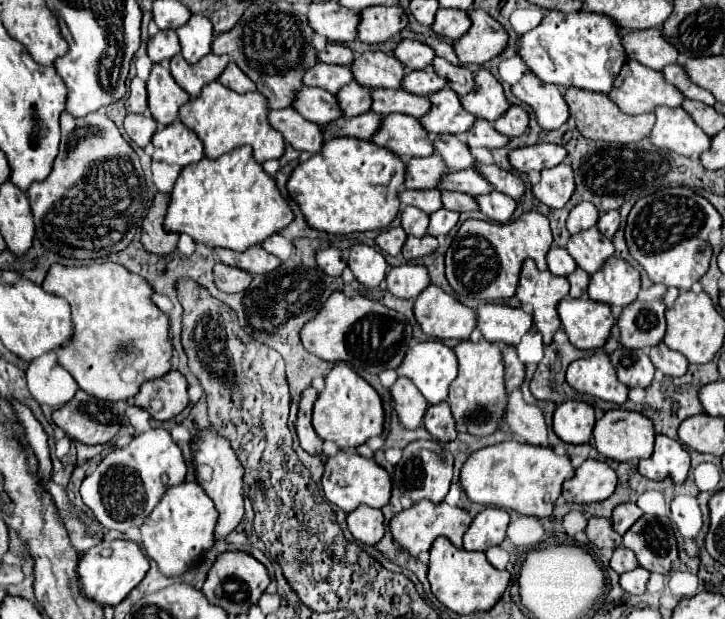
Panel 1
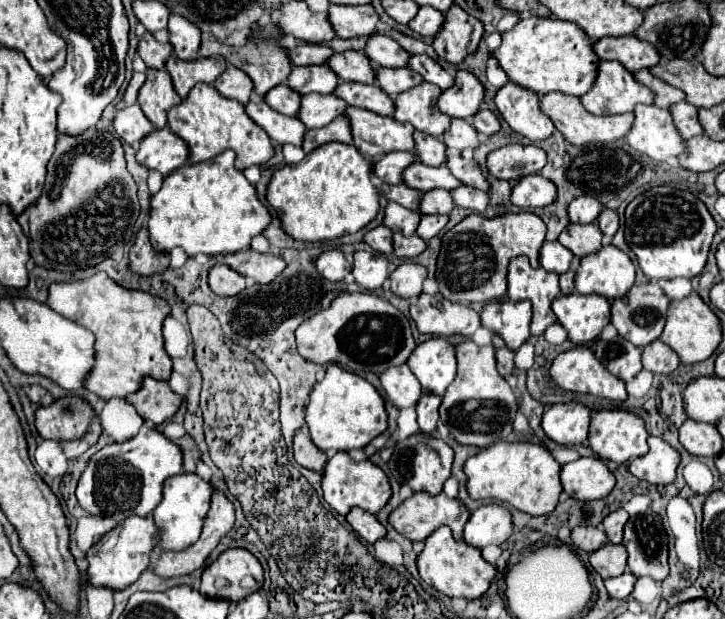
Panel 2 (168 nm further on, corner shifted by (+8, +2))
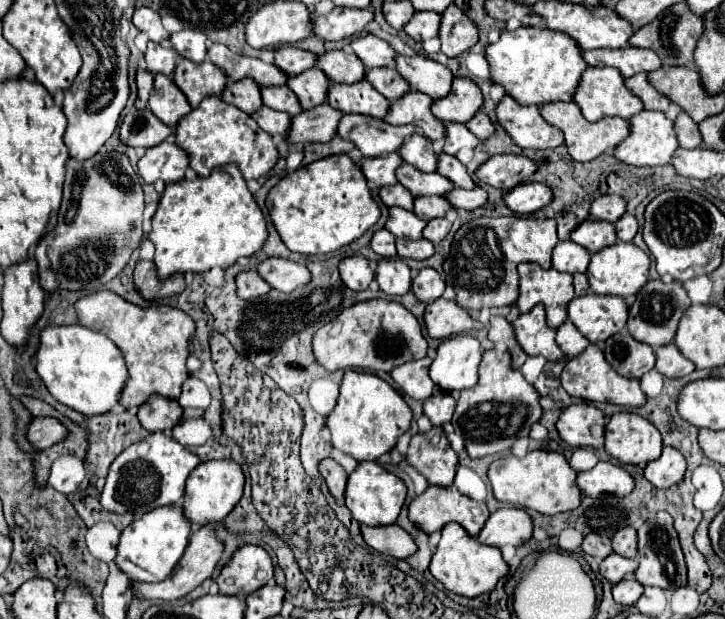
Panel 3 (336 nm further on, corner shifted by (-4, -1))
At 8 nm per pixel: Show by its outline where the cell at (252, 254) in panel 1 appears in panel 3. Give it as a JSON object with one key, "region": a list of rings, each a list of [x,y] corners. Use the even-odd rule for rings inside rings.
{"region":[[[270,257],[258,265],[258,273],[278,291],[292,293],[312,281],[310,271],[302,263],[294,263],[288,259]]]}

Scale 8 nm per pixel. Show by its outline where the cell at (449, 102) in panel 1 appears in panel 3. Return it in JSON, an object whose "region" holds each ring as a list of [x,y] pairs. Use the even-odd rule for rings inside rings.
{"region":[[[408,91],[404,97],[400,97],[398,101],[390,103],[390,109],[384,117],[384,121],[388,121],[390,125],[414,125],[422,131],[422,135],[426,139],[440,141],[444,139],[444,123],[436,121],[436,117],[432,117],[430,111],[432,99],[426,93],[420,91]]]}

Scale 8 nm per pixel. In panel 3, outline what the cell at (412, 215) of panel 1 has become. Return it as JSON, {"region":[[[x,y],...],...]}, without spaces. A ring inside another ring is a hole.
{"region":[[[390,207],[388,211],[390,211],[390,215],[386,221],[386,229],[392,231],[392,235],[402,237],[402,239],[420,239],[422,237],[426,221],[416,217],[412,211],[396,209],[396,207]]]}

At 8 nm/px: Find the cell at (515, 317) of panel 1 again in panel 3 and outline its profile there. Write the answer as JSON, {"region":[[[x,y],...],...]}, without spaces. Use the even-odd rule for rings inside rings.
{"region":[[[536,305],[530,313],[520,315],[512,327],[526,355],[542,355],[548,361],[562,361],[566,357],[566,353],[554,341],[556,331],[546,323],[544,305]]]}

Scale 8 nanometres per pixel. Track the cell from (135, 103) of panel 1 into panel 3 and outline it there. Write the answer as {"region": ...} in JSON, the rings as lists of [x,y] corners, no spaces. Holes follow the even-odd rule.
{"region":[[[136,71],[136,87],[138,87],[138,99],[136,103],[140,107],[146,107],[148,105],[148,97],[152,93],[152,83],[154,83],[154,75],[148,73],[148,71]]]}

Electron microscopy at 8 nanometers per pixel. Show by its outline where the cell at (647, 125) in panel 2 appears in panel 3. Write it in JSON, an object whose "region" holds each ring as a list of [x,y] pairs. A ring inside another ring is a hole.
{"region":[[[640,111],[634,117],[630,117],[630,135],[616,145],[614,159],[634,167],[658,167],[658,165],[668,165],[676,149],[678,145],[672,121],[666,119],[666,115],[660,111]]]}

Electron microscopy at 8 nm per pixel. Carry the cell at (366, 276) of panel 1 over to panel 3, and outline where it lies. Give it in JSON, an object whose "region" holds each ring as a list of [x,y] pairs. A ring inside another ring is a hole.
{"region":[[[398,257],[382,259],[376,269],[376,281],[386,295],[406,295],[410,291],[410,267]]]}

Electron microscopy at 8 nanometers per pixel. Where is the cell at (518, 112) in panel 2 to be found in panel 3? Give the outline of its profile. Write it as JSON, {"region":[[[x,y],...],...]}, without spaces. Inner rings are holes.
{"region":[[[504,97],[496,107],[496,119],[522,149],[554,149],[564,143],[560,129],[548,125],[540,109],[534,105],[516,105],[512,97]]]}

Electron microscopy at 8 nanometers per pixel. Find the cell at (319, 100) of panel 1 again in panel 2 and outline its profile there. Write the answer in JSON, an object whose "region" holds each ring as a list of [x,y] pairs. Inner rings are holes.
{"region":[[[280,84],[276,88],[272,88],[266,96],[264,96],[266,104],[270,108],[274,108],[280,114],[286,116],[296,116],[300,110],[300,102],[302,102],[302,94],[298,94],[296,90],[292,90],[288,84]]]}

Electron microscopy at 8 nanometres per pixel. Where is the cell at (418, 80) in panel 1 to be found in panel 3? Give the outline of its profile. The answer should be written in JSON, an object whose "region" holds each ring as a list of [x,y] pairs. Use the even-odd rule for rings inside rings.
{"region":[[[384,67],[384,69],[366,69],[364,79],[378,93],[382,93],[388,101],[396,101],[408,91],[406,81],[394,69],[388,69],[388,67]]]}

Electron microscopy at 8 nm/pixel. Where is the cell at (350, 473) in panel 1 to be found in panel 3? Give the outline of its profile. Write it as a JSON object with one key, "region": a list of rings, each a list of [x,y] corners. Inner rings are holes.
{"region":[[[362,461],[358,465],[358,469],[348,477],[346,507],[352,511],[352,517],[358,523],[364,523],[370,527],[394,525],[400,515],[400,509],[404,505],[404,499],[406,499],[404,481],[374,461]]]}

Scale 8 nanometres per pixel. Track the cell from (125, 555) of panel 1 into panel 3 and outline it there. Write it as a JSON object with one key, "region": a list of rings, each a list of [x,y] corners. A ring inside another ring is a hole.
{"region":[[[164,505],[160,509],[152,509],[142,517],[134,519],[120,535],[116,565],[120,571],[128,575],[130,581],[164,581],[168,573],[176,567],[184,549],[188,547],[188,537],[192,531],[192,523],[184,517],[182,507]]]}

